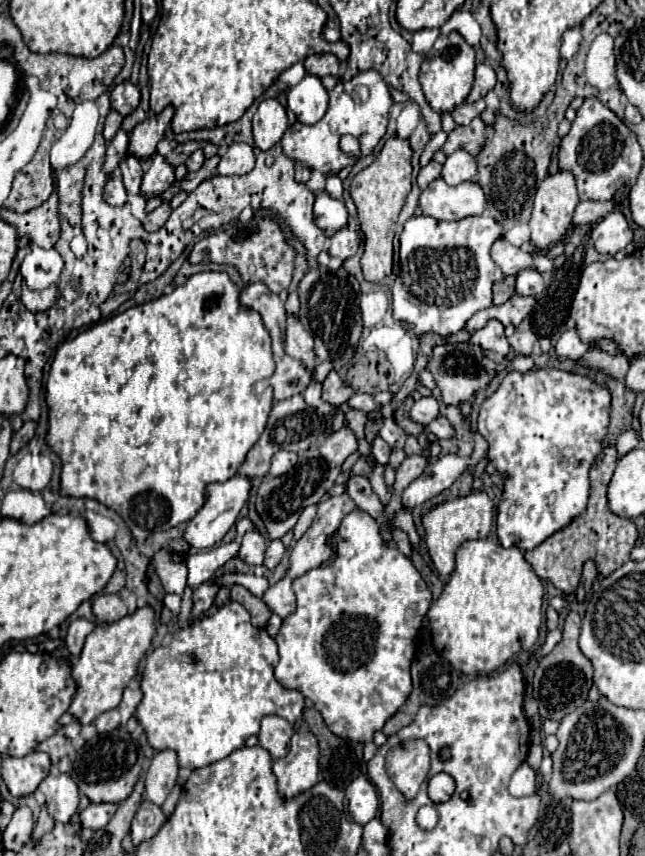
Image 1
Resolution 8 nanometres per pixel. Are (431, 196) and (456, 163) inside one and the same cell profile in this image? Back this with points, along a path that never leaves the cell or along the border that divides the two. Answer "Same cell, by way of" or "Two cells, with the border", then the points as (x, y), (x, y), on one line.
Two cells, with the border (442, 176), (442, 179), (451, 186), (460, 185), (464, 181), (477, 180)

